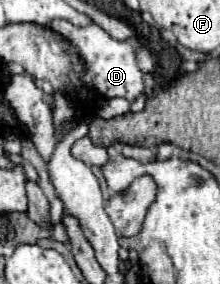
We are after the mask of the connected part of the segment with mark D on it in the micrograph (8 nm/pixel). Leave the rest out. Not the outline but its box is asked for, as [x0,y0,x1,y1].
[51,23,143,101]

